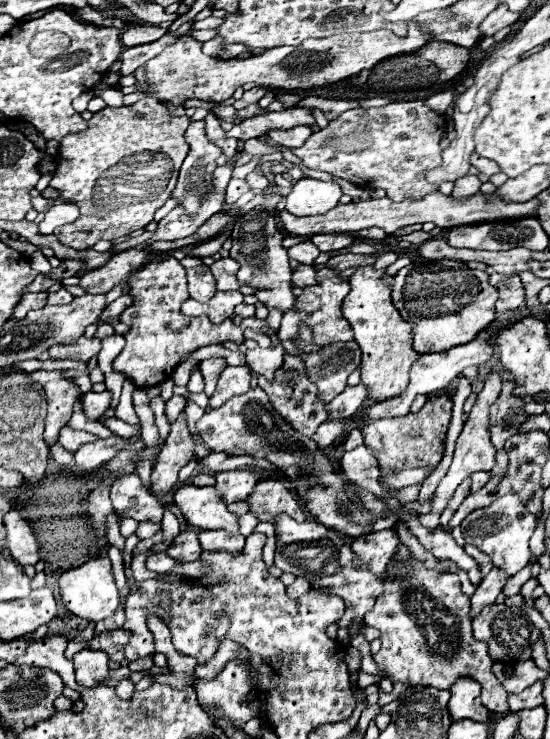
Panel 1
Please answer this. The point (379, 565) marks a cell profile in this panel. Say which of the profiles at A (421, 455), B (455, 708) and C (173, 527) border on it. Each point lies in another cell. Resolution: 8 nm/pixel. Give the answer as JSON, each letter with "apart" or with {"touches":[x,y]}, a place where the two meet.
{"A":"apart","B":"apart","C":"apart"}

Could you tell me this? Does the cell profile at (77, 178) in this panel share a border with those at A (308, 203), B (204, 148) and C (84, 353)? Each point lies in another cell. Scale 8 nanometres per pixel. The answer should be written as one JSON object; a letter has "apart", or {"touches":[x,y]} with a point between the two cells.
{"A":"apart","B":{"touches":[184,159]},"C":"apart"}

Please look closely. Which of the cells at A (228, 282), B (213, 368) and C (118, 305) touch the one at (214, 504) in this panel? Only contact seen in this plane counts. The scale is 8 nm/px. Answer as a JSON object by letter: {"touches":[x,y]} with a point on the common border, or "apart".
{"A":"apart","B":"apart","C":"apart"}

